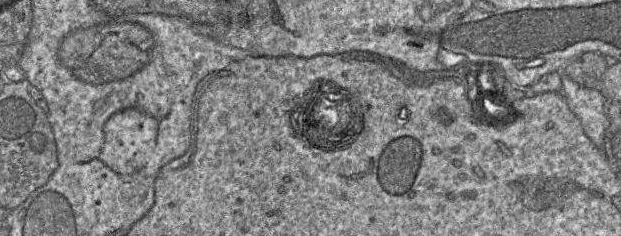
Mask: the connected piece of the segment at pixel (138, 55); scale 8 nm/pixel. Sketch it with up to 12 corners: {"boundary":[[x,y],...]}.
{"boundary":[[137,23],[70,32],[59,60],[84,83],[120,81],[152,57]]}

